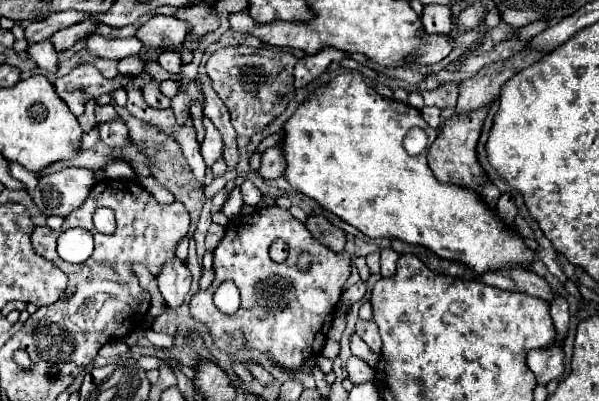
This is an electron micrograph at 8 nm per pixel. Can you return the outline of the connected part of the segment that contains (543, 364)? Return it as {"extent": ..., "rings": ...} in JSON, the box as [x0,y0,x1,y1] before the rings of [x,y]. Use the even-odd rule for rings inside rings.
{"extent":[526,345,564,385],"rings":[[[558,345],[530,351],[526,365],[534,371],[536,381],[546,385],[552,379],[560,379],[564,375],[564,351]]]}

